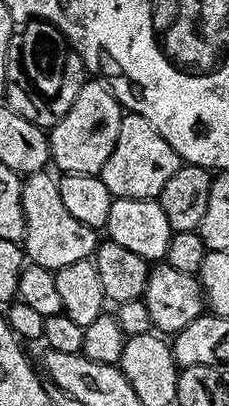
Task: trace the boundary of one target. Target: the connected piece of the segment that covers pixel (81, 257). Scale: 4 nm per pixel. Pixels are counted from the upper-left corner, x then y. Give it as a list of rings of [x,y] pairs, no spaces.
[[[49,171],[28,174],[21,183],[23,215],[25,216],[25,240],[23,252],[30,262],[54,271],[71,263],[88,261],[96,253],[99,244],[98,230],[79,223],[67,211],[63,198],[59,196],[58,178]]]

